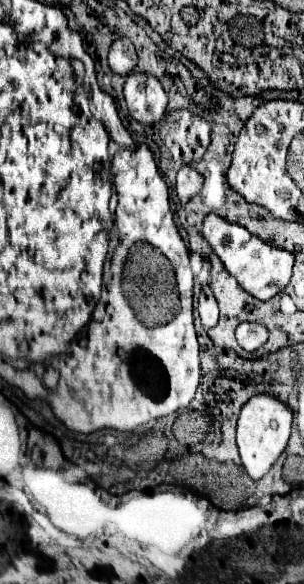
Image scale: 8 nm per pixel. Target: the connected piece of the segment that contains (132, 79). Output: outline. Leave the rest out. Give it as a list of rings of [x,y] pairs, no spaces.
[[[131,73],[125,81],[123,93],[133,119],[147,125],[163,119],[167,111],[167,93],[157,77],[147,73]]]

